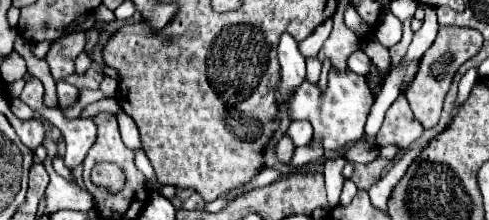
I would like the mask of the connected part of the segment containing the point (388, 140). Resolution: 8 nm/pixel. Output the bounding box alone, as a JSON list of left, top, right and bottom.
[375,95,423,151]

